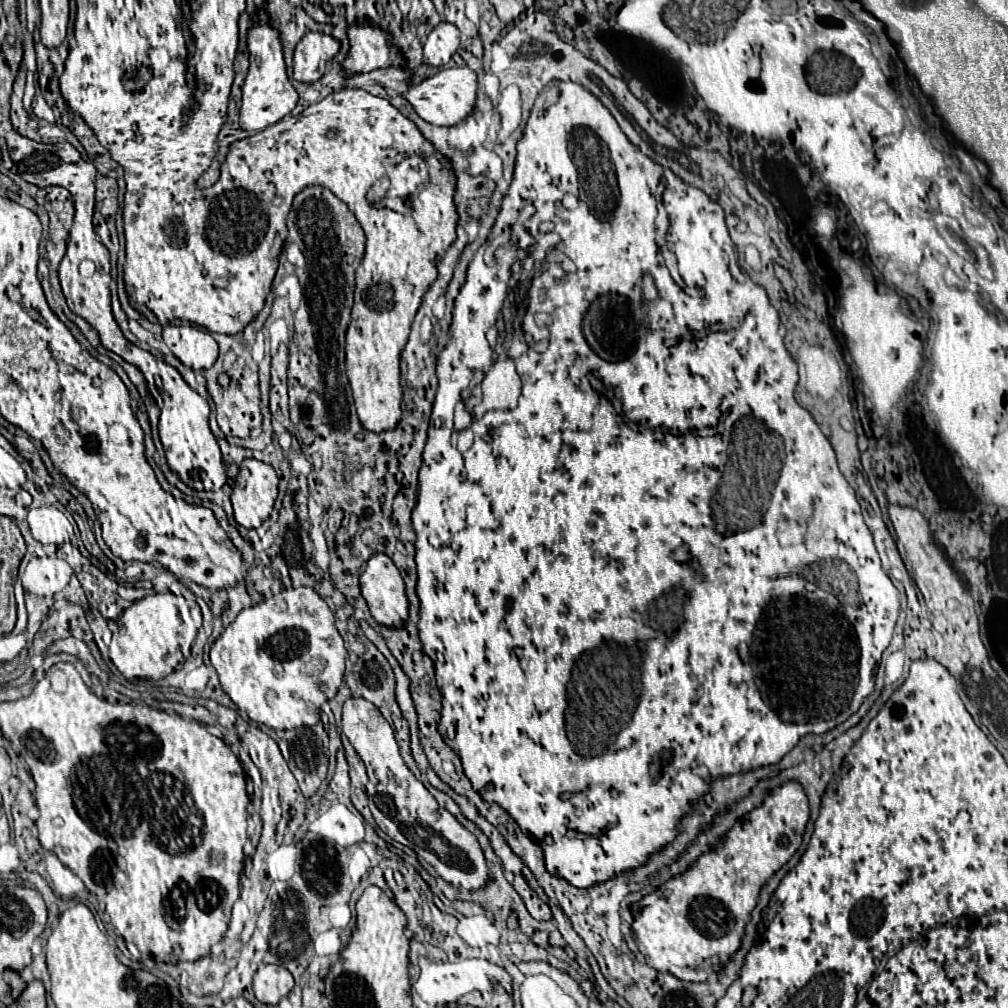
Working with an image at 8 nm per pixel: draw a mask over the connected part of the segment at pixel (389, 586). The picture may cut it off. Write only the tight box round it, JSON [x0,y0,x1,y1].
[361,554,409,626]

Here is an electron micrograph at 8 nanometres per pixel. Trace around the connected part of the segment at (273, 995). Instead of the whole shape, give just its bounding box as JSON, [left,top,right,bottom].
[253,964,295,1004]

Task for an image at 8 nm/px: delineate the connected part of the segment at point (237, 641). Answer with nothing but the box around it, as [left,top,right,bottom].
[211,586,347,730]

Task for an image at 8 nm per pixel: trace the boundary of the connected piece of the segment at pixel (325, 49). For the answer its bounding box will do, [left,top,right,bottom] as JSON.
[293,32,340,82]

